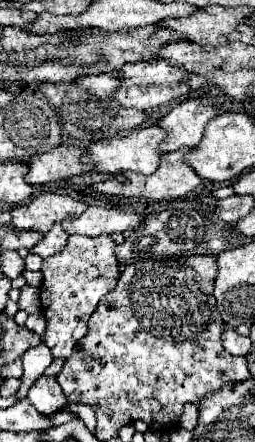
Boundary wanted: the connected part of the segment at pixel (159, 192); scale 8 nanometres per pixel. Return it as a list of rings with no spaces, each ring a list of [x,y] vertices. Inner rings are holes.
[[[180,148],[176,152],[168,152],[162,156],[162,164],[156,170],[156,174],[144,176],[144,174],[136,174],[136,172],[124,172],[124,174],[114,174],[110,176],[106,182],[94,184],[94,188],[102,194],[112,194],[112,196],[126,196],[126,198],[148,198],[148,200],[176,200],[182,198],[184,194],[192,192],[196,186],[200,186],[200,176],[194,174],[192,166],[188,166],[186,162],[186,154],[190,150],[188,148]]]

